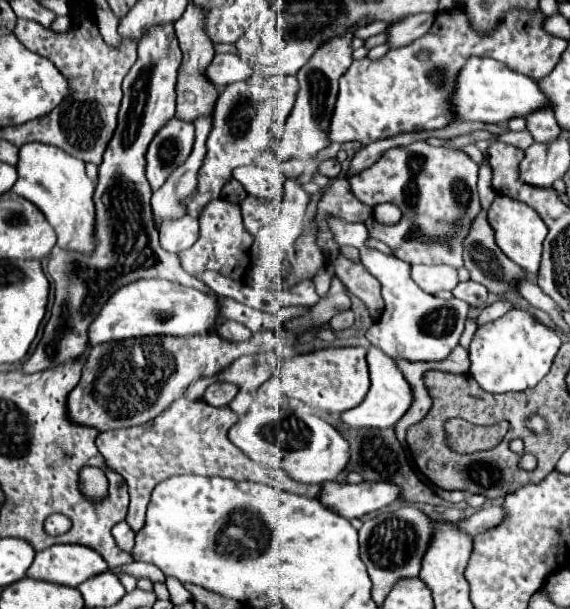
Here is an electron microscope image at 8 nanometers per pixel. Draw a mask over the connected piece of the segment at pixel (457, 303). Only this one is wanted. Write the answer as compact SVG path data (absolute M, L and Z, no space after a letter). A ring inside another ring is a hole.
M329 217L329 225L339 245L353 245L359 249L361 263L383 287L383 299L385 299L383 315L379 317L377 323L369 327L365 337L373 345L381 347L393 359L443 361L459 343L467 319L467 303L461 299L439 299L421 291L411 279L409 263L367 247L369 233L363 223L345 223Z

